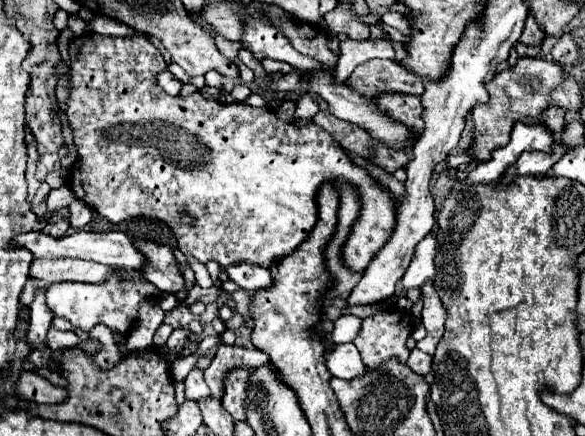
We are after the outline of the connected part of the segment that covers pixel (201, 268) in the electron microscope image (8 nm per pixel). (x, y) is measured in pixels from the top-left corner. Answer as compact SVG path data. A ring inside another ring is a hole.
M187 257L187 261L191 263L191 267L193 267L193 271L195 271L195 281L197 281L201 287L211 287L213 281L211 281L211 277L209 277L205 265L199 263L199 261L193 259L193 257Z

